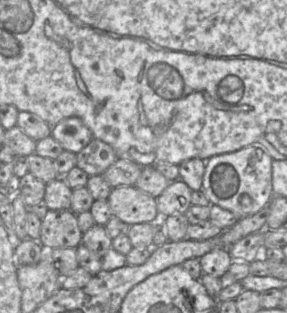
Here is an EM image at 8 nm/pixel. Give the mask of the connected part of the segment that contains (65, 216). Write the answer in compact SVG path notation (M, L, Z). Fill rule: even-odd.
M49 209L41 222L39 243L47 249L77 248L82 243L84 234L79 228L77 215L70 209Z

